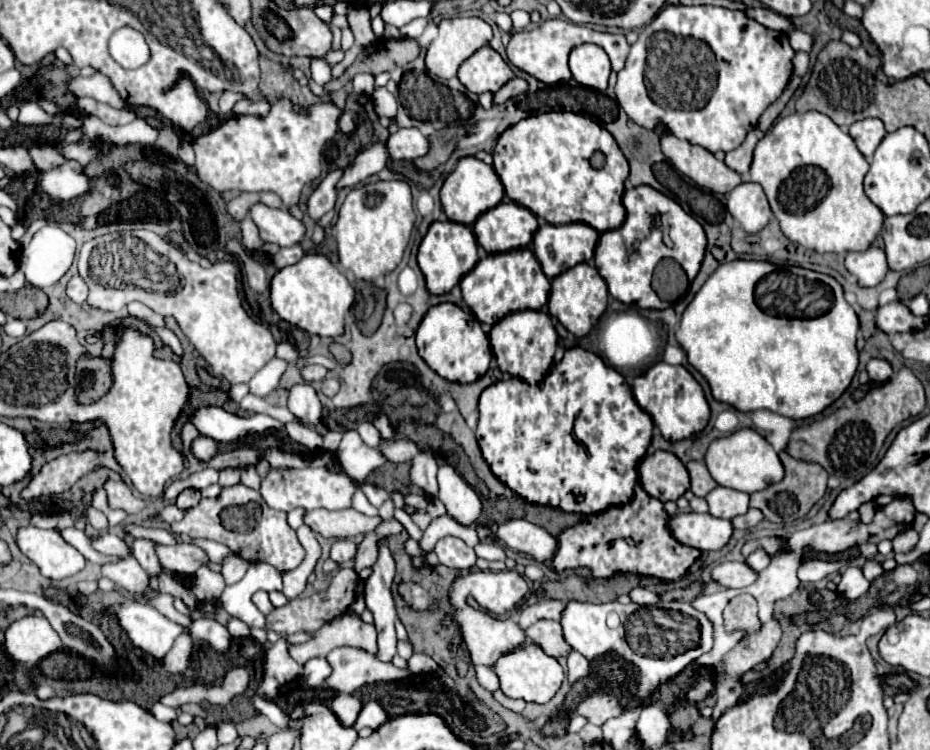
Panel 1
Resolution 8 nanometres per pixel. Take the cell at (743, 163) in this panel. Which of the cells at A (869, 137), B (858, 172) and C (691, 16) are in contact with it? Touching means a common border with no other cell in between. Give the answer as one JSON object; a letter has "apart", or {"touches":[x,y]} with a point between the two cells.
{"A":"apart","B":{"touches":[753,154]},"C":{"touches":[742,141]}}

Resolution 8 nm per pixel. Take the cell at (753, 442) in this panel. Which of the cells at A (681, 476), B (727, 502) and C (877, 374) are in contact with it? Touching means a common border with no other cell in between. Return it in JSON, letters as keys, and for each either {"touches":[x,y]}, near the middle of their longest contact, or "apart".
{"A":"apart","B":{"touches":[733,488]},"C":"apart"}

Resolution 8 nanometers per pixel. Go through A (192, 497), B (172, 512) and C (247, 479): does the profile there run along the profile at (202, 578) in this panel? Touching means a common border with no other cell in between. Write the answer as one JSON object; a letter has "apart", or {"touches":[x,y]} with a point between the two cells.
{"A":"apart","B":"apart","C":"apart"}

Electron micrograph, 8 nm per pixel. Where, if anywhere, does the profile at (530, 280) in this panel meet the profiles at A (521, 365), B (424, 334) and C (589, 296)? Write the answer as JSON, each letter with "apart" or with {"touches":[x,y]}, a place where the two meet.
{"A":{"touches":[517,310]},"B":{"touches":[473,314]},"C":{"touches":[548,294]}}

